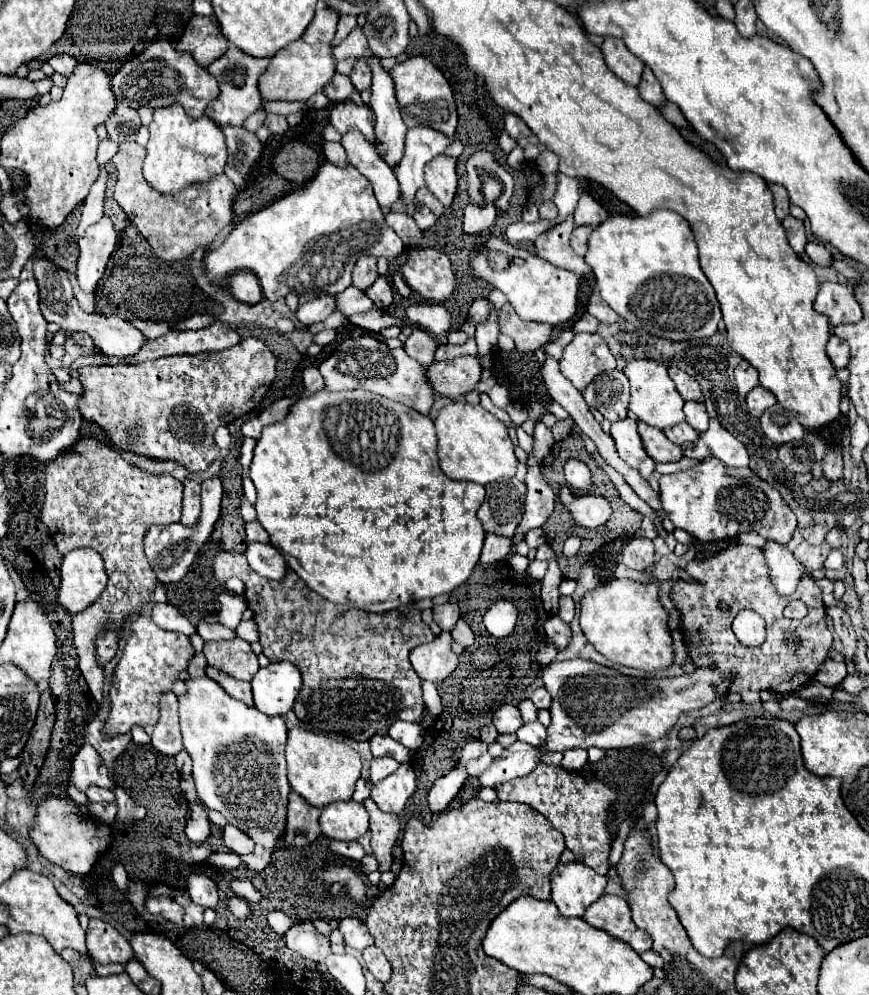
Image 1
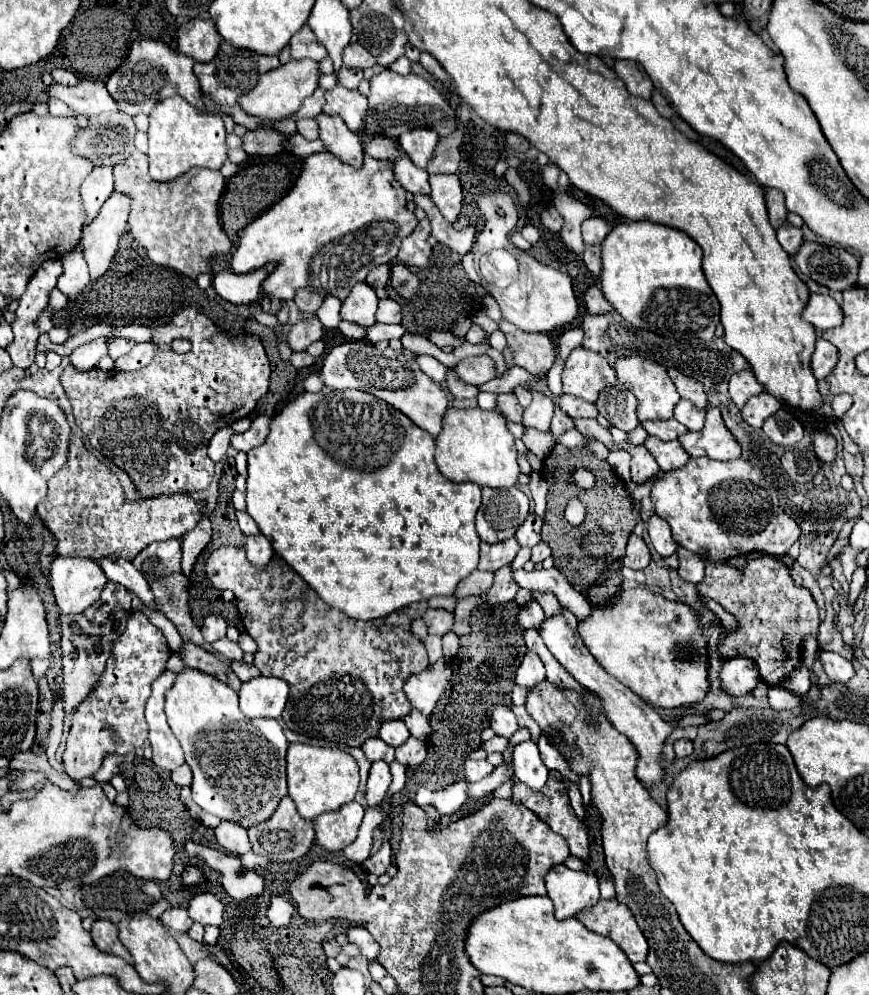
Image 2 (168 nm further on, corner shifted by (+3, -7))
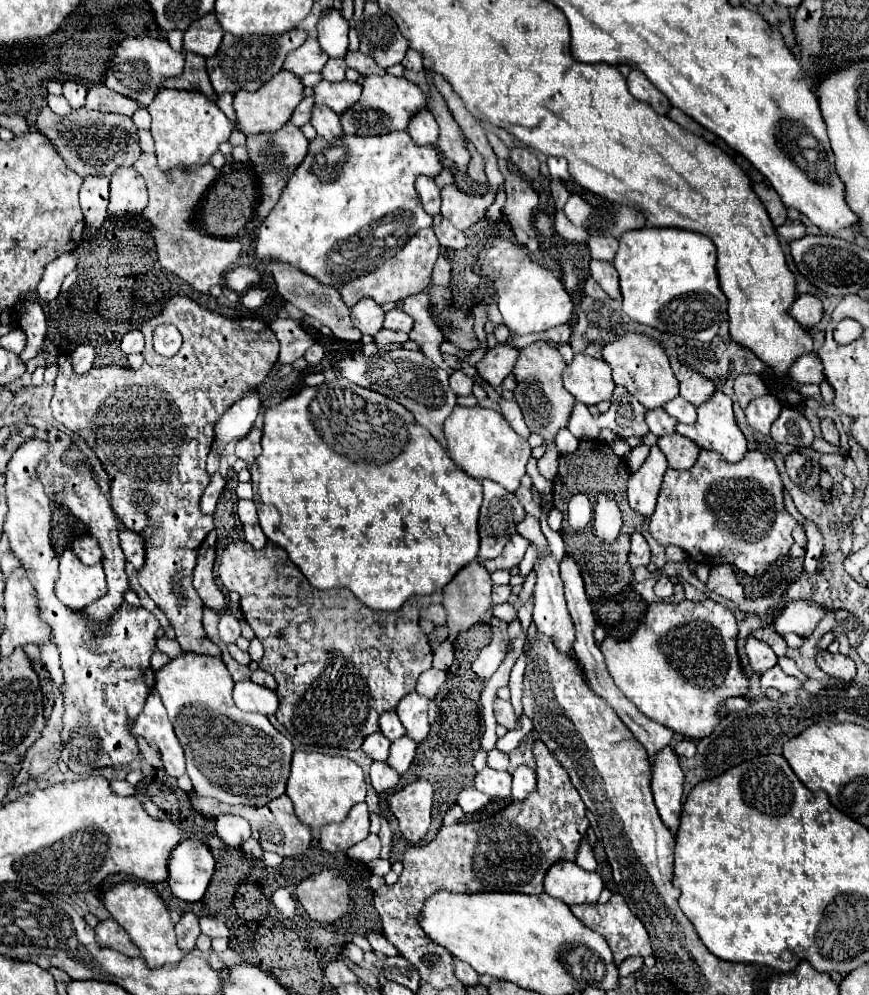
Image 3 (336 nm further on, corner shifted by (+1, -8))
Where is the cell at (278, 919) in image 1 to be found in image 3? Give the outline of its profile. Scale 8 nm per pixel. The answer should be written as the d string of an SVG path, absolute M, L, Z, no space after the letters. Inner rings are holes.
M283 889L275 891L273 893L273 903L285 917L293 917L295 915L295 899L289 895L289 891L283 891Z

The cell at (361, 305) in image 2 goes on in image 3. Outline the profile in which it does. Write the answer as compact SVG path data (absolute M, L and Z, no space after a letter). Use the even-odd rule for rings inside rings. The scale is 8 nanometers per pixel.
M361 299L357 305L351 307L351 321L363 335L377 335L383 325L383 309L369 299Z

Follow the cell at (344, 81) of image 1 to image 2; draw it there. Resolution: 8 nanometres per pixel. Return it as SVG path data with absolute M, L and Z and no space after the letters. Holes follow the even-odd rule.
M317 88L313 96L309 96L303 102L303 106L297 112L297 118L315 118L317 114L321 114L323 106L325 106L325 88Z

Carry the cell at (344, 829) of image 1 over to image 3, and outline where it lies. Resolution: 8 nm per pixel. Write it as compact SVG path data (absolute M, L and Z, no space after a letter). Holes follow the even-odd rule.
M359 803L349 811L349 817L341 823L329 823L321 827L321 847L329 853L347 851L355 843L369 835L369 811L367 803Z

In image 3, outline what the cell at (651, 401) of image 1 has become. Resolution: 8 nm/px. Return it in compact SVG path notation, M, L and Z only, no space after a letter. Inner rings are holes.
M631 331L621 335L619 339L609 341L601 353L603 353L603 359L613 369L613 381L617 385L623 385L629 393L633 393L635 399L639 399L639 403L645 409L663 407L669 399L679 395L679 381L671 371L669 357L657 339L651 339L645 333Z

